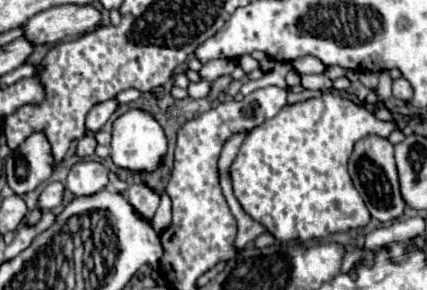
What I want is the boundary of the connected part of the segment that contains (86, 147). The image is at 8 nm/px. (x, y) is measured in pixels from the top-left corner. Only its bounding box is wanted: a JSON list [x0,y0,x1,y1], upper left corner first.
[76,136,96,158]

